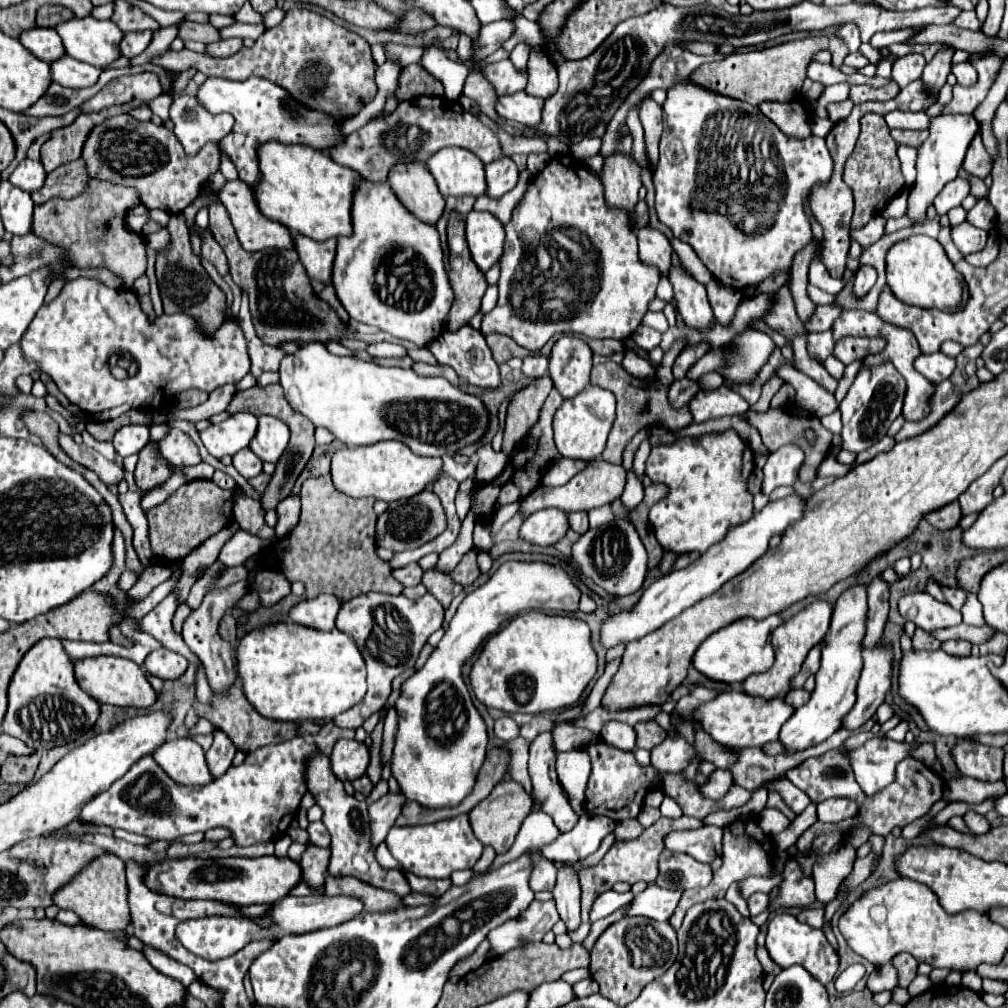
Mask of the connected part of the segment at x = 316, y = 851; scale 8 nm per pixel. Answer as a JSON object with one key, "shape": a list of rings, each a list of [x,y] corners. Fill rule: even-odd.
{"shape":[[[310,845],[300,859],[302,881],[308,887],[312,887],[314,891],[318,891],[324,885],[328,861],[330,861],[330,849],[322,849],[322,847],[316,847],[316,845]]]}

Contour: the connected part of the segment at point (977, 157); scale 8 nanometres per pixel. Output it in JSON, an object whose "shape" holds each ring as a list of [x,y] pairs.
{"shape":[[[976,135],[968,147],[968,153],[964,159],[964,171],[972,177],[986,177],[990,169],[992,169],[992,159],[980,141],[980,135]]]}

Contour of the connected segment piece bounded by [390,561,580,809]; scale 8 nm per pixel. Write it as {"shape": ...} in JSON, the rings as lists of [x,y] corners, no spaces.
{"shape":[[[506,561],[486,585],[466,595],[448,623],[442,641],[436,645],[426,665],[402,683],[400,697],[394,703],[398,731],[394,737],[390,771],[406,799],[418,801],[430,809],[456,807],[474,787],[486,757],[488,733],[480,713],[472,705],[462,667],[482,641],[518,613],[530,609],[576,613],[578,601],[580,589],[572,583],[570,575],[560,565],[540,561]]]}

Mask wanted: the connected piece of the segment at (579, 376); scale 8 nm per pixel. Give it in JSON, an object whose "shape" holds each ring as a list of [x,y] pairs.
{"shape":[[[564,335],[560,337],[550,355],[550,379],[564,399],[576,397],[590,383],[592,351],[578,339]]]}

